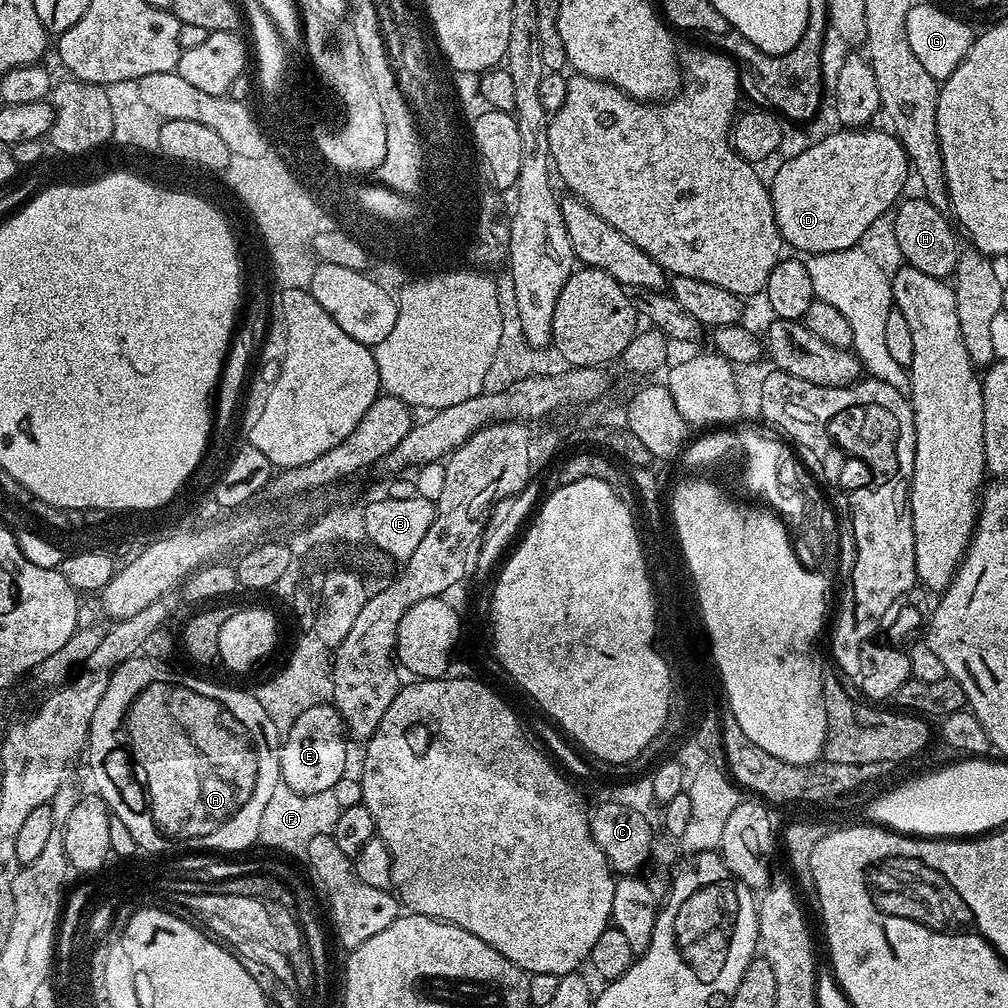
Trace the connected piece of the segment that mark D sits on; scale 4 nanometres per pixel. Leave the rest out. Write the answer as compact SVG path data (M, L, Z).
M876 126L869 127L861 134L837 130L825 140L809 143L808 146L805 152L790 157L777 170L776 177L770 180L774 218L781 241L787 247L789 244L790 247L804 252L800 254L833 252L857 247L863 240L867 228L876 219L883 217L892 203L895 205L901 199L900 191L908 180L908 172L910 176L908 153L891 131L879 132Z

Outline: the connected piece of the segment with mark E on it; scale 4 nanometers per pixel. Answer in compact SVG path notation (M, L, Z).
M331 703L310 706L310 710L302 710L298 714L298 722L294 722L287 730L280 745L280 779L290 790L298 795L319 794L323 791L330 791L339 779L346 775L344 768L348 764L348 750L344 746L346 733L344 723L340 721L340 715Z

